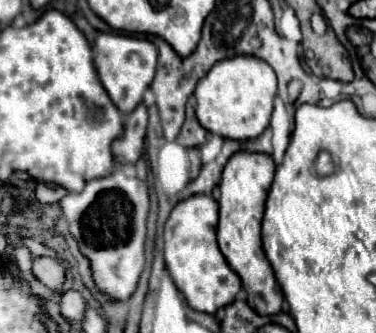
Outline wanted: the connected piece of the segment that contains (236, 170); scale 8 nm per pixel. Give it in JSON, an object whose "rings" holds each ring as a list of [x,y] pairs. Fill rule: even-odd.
{"rings":[[[236,153],[224,167],[220,181],[220,223],[218,223],[218,245],[228,265],[238,273],[242,287],[248,295],[248,305],[258,315],[276,315],[282,311],[284,295],[276,281],[276,275],[262,251],[260,227],[266,207],[266,195],[274,181],[274,161],[264,153]]]}

